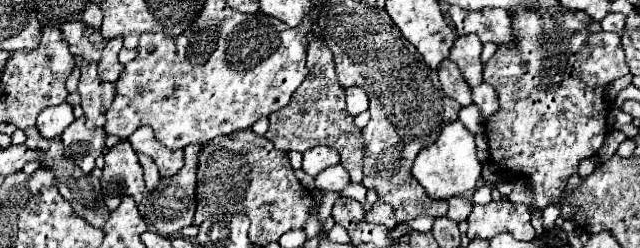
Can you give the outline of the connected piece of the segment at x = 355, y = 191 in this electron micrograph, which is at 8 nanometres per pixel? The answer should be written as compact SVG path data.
M349 183L348 188L345 188L341 195L344 197L352 198L360 202L365 211L371 209L372 205L366 202L366 193L367 189L364 187L362 183L354 184Z

